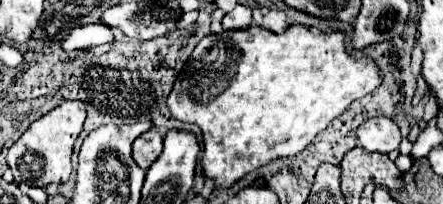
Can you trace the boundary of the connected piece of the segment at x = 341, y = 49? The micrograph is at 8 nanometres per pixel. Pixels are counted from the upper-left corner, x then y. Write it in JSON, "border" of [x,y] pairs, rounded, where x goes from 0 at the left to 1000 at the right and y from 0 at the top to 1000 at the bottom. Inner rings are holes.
{"border":[[[567,118],[562,137],[553,147],[517,147],[517,157],[503,157],[503,167],[472,167],[463,176],[436,245],[436,265],[427,275],[418,333],[404,353],[400,392],[395,392],[395,422],[377,480],[377,520],[386,539],[386,559],[400,578],[400,588],[418,588],[418,598],[436,598],[436,608],[449,608],[454,618],[454,647],[458,647],[458,706],[463,706],[463,755],[454,775],[454,814],[458,814],[458,843],[467,873],[485,873],[490,912],[499,922],[517,922],[530,882],[540,882],[544,863],[553,863],[558,843],[567,833],[580,833],[585,814],[612,794],[616,775],[630,775],[630,765],[666,765],[670,745],[679,745],[720,647],[729,647],[752,578],[770,569],[779,549],[779,529],[806,490],[806,480],[819,480],[824,461],[842,451],[847,431],[856,431],[856,412],[865,402],[865,373],[851,333],[851,314],[833,284],[833,275],[815,275],[815,284],[801,284],[792,255],[779,245],[779,157],[716,157],[707,167],[702,137],[693,127],[679,127],[679,118],[657,118],[643,157],[634,167],[621,167],[594,127],[576,127]]]}

